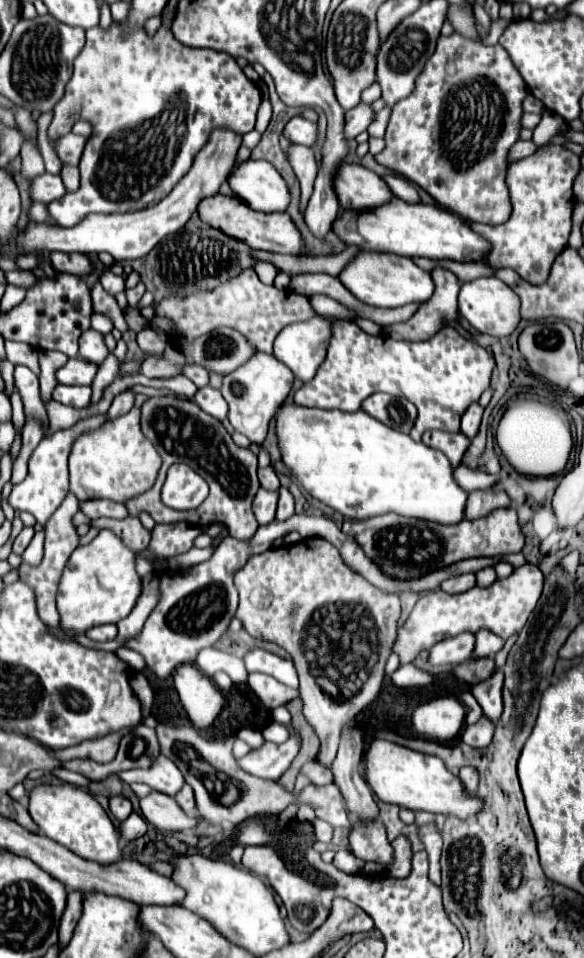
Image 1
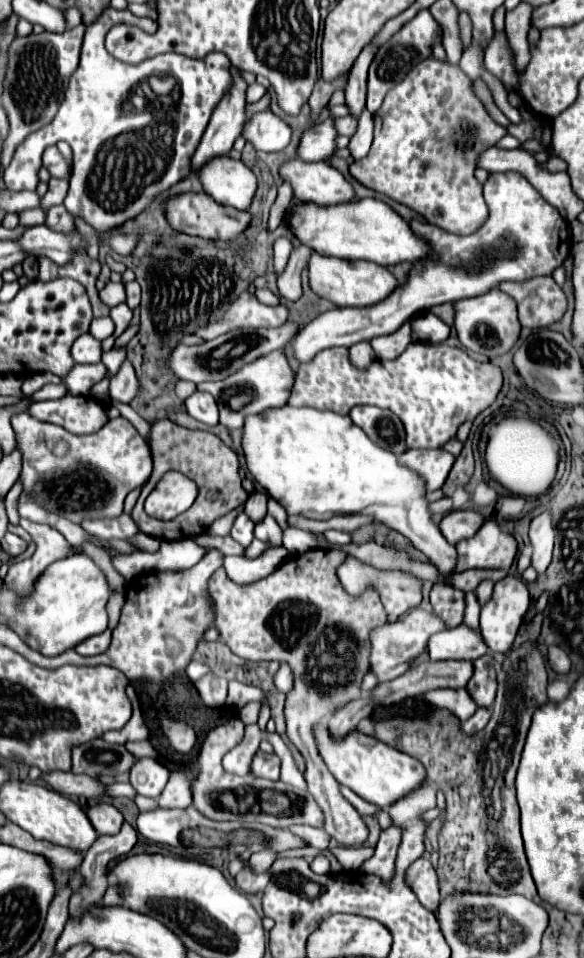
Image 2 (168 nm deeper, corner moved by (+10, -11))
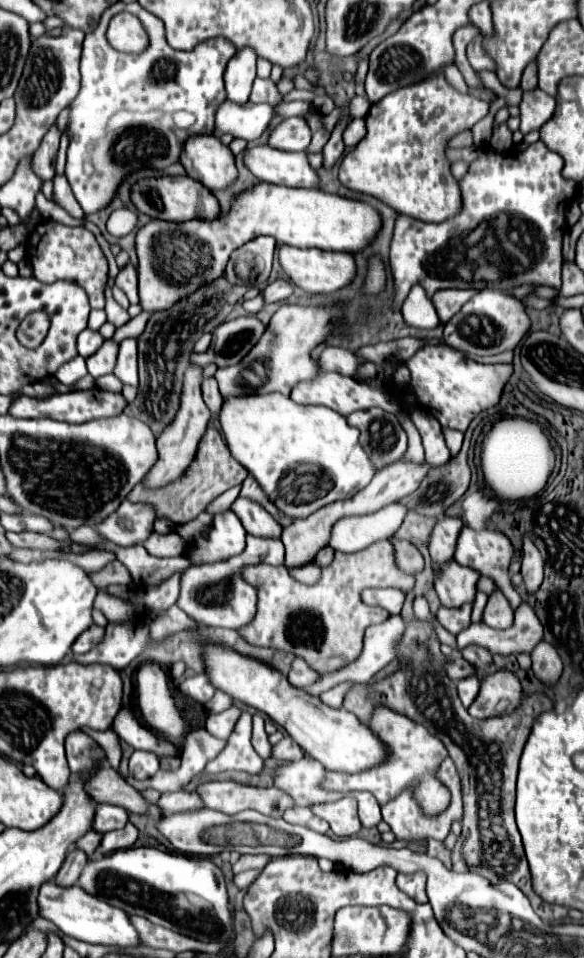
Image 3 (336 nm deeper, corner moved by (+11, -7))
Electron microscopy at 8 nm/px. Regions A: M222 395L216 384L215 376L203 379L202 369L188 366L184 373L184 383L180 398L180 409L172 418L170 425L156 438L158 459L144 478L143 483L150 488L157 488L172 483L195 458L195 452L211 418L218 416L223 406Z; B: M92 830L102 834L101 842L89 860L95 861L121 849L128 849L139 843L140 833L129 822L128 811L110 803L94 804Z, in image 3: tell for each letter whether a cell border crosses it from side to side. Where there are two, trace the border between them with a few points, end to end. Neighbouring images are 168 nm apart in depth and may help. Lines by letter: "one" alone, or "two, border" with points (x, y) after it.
A: two, border (203, 379), (200, 387), (201, 397), (213, 416)
B: two, border (128, 822), (121, 828), (108, 830), (102, 834)

